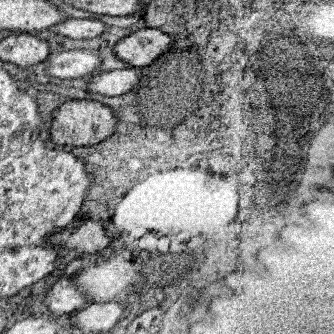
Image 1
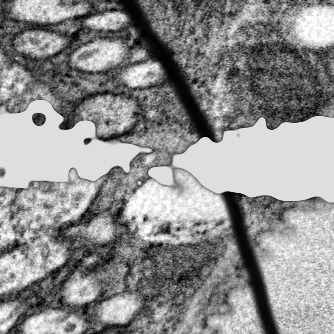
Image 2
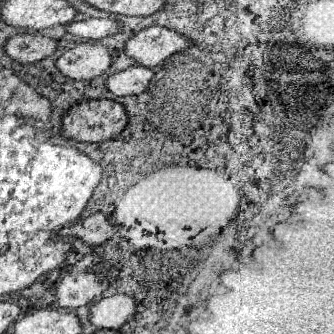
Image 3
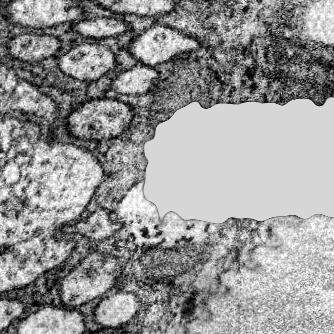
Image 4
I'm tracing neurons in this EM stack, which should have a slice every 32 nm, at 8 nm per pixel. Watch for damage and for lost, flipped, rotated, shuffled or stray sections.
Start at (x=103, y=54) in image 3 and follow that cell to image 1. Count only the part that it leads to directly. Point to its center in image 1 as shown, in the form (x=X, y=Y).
(x=66, y=65)

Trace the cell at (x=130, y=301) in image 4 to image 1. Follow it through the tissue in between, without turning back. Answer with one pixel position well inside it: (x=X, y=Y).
(x=95, y=319)

